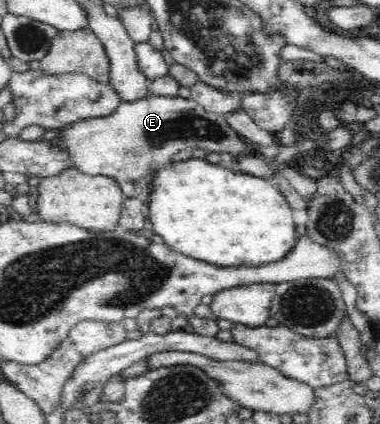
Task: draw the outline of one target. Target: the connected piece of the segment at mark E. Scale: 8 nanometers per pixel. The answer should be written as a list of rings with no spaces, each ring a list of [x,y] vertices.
[[[149,94],[135,102],[121,101],[110,116],[81,120],[72,126],[59,129],[59,132],[63,137],[63,144],[67,145],[68,152],[75,161],[73,167],[89,176],[113,177],[119,183],[135,182],[146,173],[162,168],[171,162],[179,150],[203,148],[209,152],[228,152],[231,156],[259,156],[257,143],[243,140],[223,115],[206,112],[198,102],[179,95],[172,97]]]

